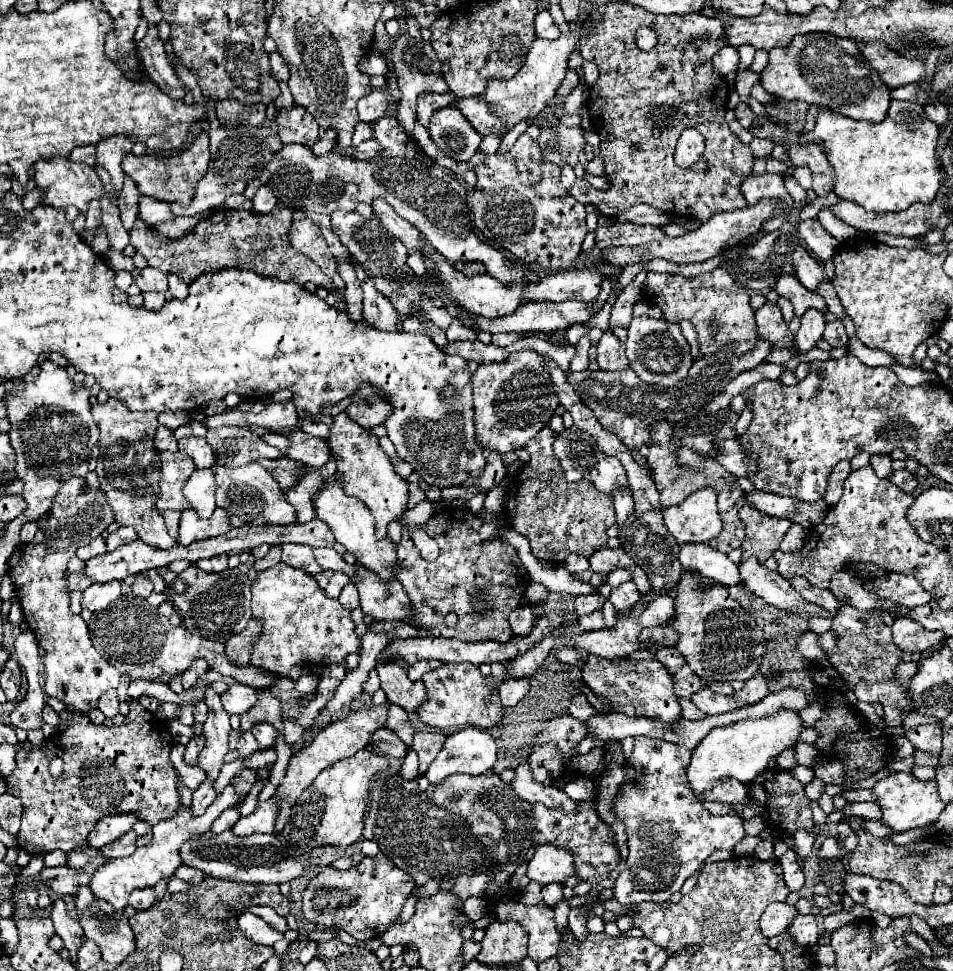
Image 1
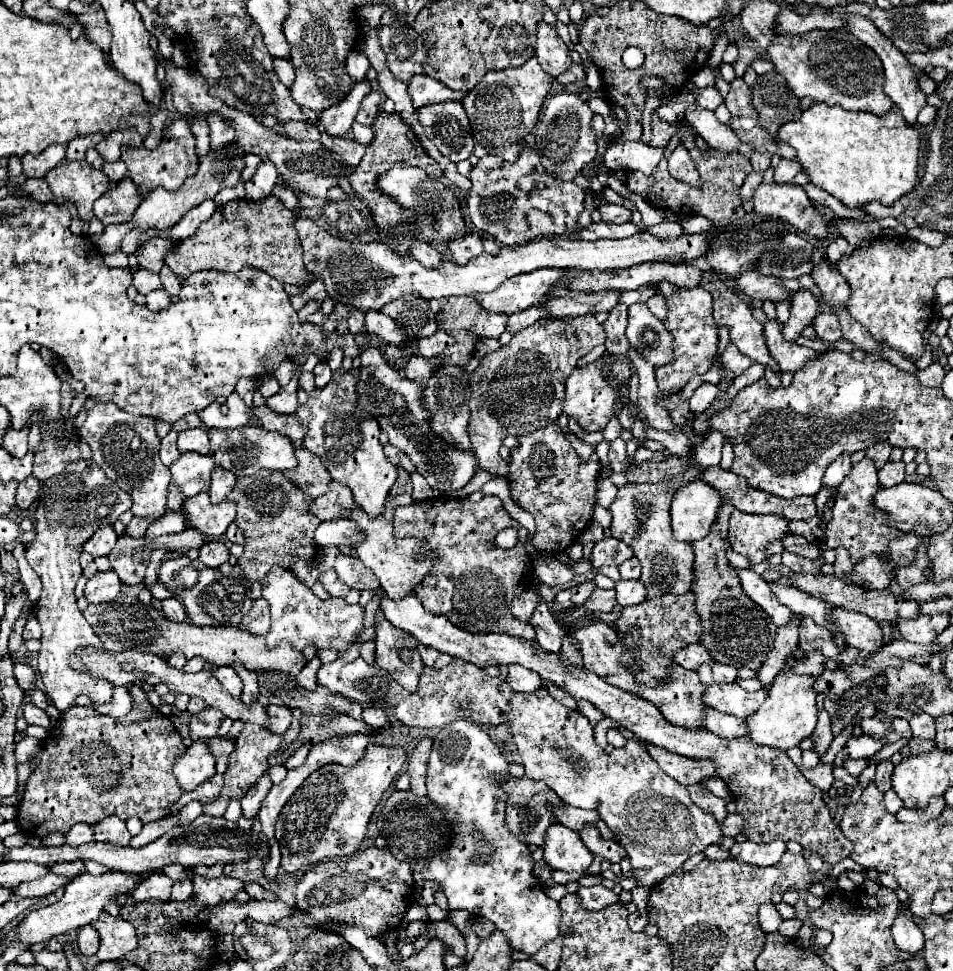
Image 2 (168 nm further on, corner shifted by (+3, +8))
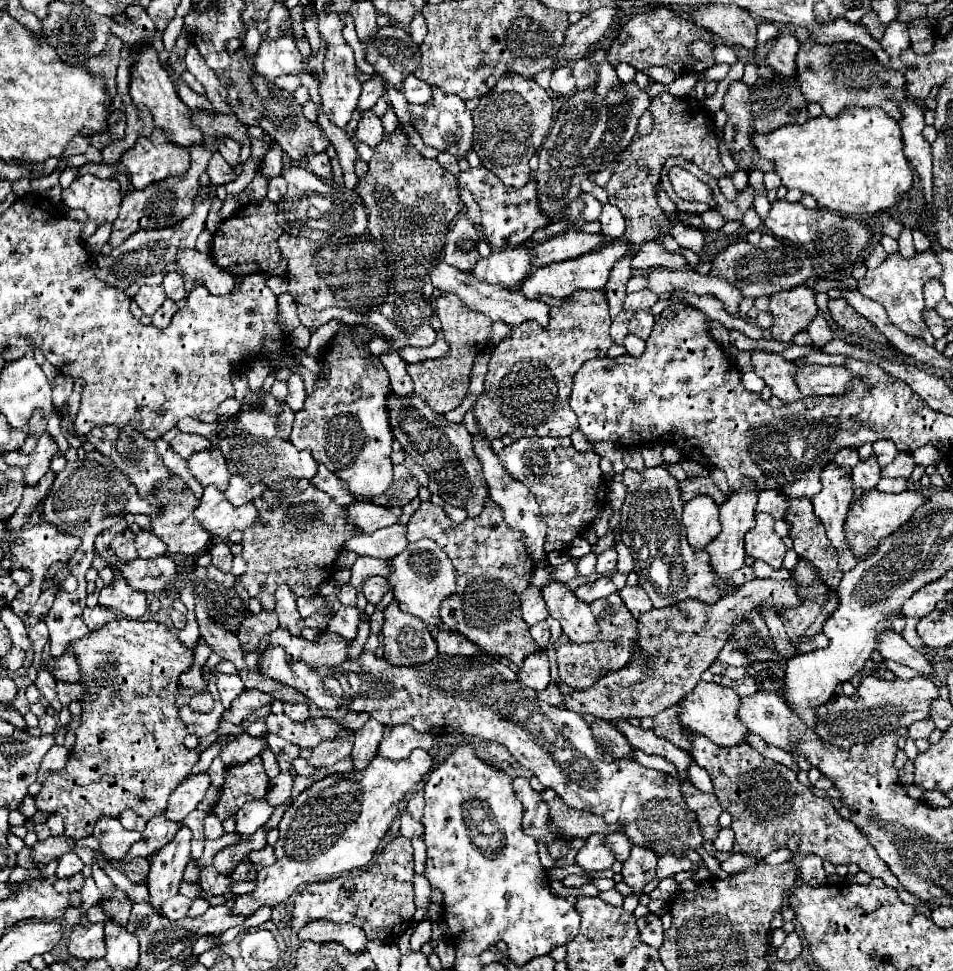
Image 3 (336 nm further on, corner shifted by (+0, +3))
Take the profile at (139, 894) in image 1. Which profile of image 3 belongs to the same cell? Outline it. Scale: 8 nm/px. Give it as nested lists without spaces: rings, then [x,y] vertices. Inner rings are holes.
[[[177,893],[173,899],[167,899],[165,907],[161,907],[161,909],[163,909],[165,917],[169,917],[169,919],[181,919],[181,917],[185,917],[189,905],[191,905],[191,899]]]

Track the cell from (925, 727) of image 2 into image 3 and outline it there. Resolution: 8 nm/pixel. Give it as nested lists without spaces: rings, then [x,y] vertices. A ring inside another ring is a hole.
[[[931,719],[915,721],[915,723],[909,725],[909,737],[911,737],[911,739],[927,739],[933,729],[935,729],[935,725],[933,725]]]

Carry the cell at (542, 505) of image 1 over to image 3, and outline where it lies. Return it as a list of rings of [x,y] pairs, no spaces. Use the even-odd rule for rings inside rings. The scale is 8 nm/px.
[[[569,437],[519,439],[505,447],[499,457],[505,471],[529,487],[541,507],[547,525],[545,553],[569,549],[571,541],[589,529],[595,515],[607,503],[607,485],[599,469],[599,455],[595,451],[575,451]]]

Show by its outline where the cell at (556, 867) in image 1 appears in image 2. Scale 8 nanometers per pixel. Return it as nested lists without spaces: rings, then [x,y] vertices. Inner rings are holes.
[[[554,824],[548,830],[544,842],[544,860],[556,870],[584,872],[592,864],[594,856],[586,848],[578,832],[562,824]]]

